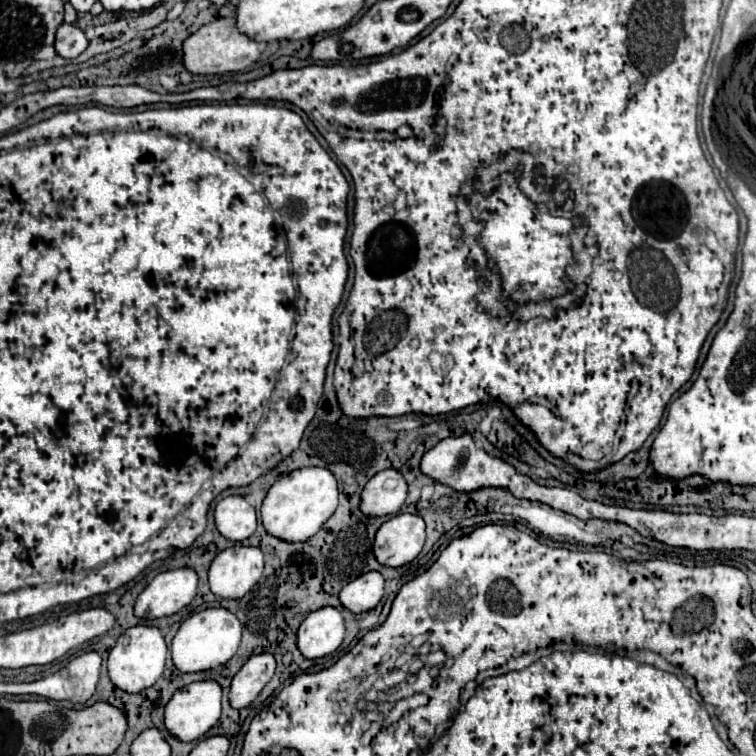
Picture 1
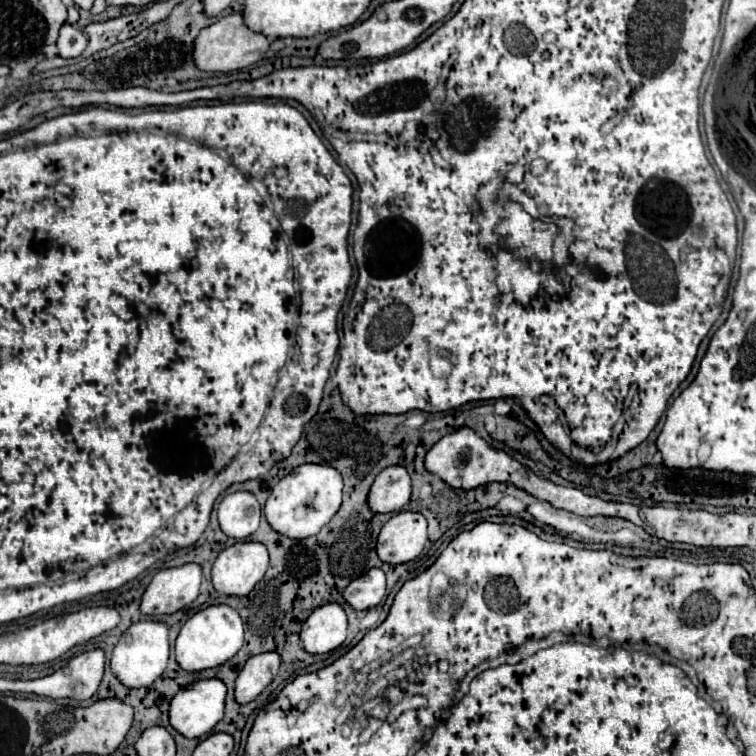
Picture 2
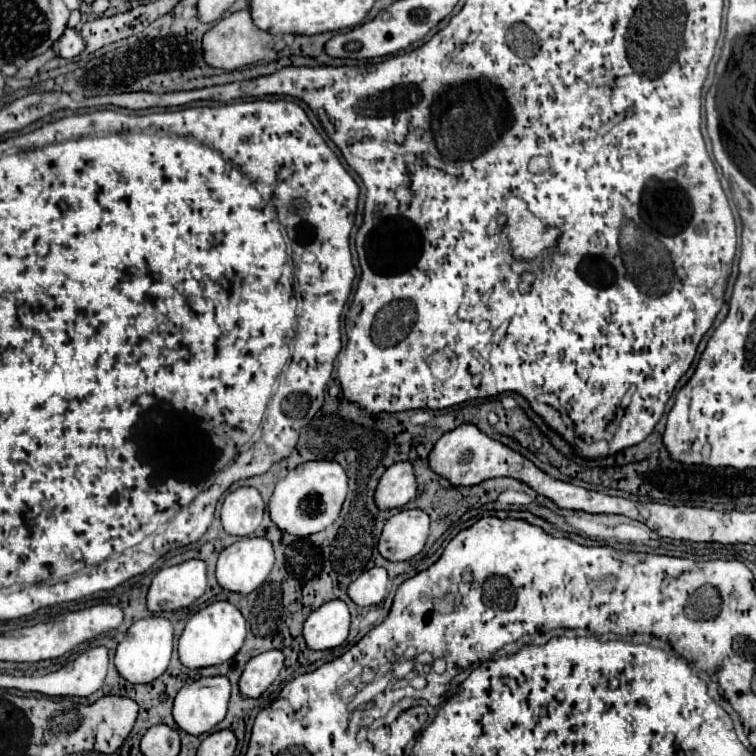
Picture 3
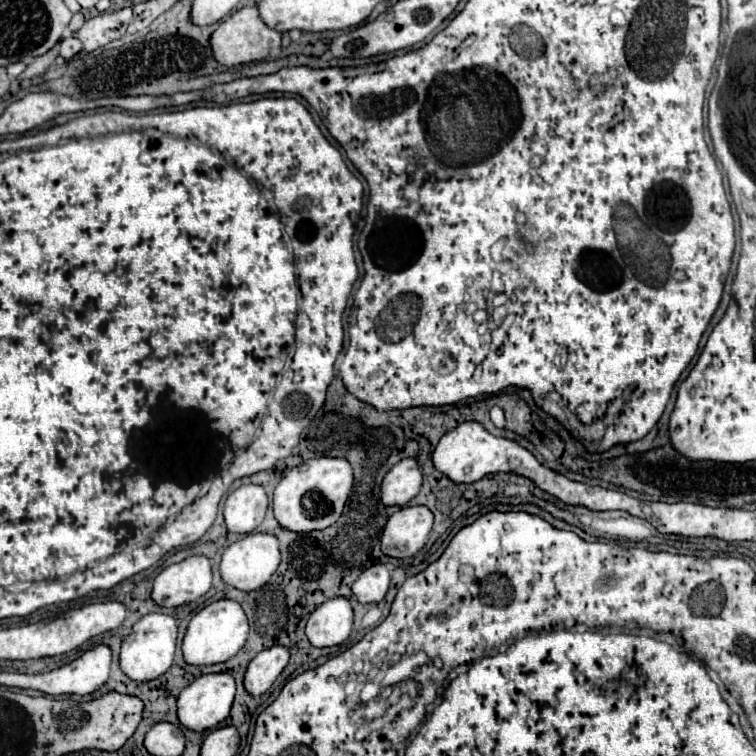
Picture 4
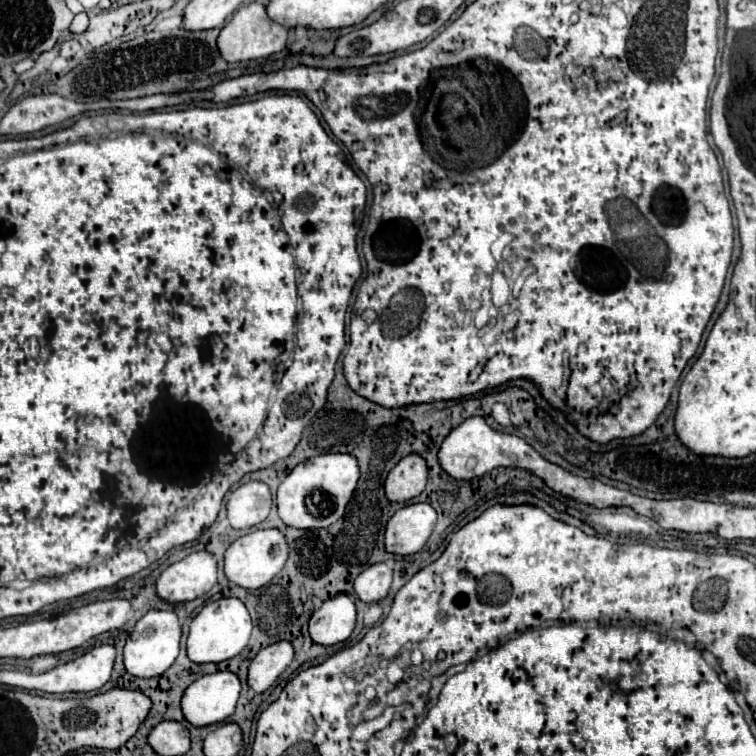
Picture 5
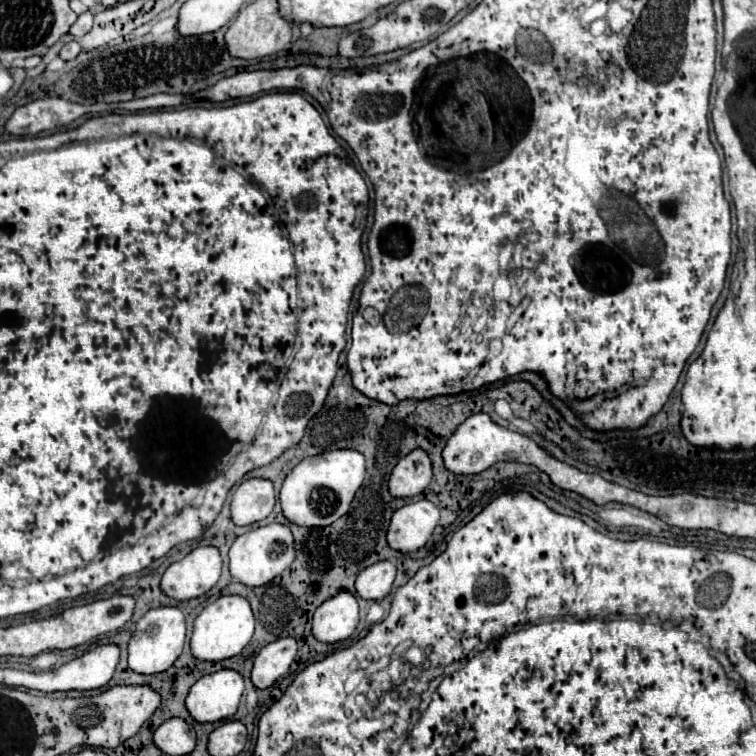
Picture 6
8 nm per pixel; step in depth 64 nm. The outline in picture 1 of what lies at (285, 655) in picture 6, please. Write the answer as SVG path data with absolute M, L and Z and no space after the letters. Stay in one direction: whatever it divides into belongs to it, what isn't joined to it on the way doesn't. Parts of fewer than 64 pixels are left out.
M272 654L250 656L248 662L232 680L230 704L232 708L246 708L262 692L276 672L276 658Z

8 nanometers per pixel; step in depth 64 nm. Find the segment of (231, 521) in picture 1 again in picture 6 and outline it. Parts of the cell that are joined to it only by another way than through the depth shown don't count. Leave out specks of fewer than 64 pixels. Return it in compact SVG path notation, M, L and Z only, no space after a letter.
M266 478L244 480L232 496L230 504L232 520L238 526L256 524L272 512L274 504L276 504L276 494L272 480Z

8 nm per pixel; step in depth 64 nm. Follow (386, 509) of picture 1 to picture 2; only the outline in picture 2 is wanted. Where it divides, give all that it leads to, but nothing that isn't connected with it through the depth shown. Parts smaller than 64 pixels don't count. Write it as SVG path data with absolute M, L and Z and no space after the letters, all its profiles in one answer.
M404 466L384 468L368 494L372 512L400 512L412 496L412 480Z

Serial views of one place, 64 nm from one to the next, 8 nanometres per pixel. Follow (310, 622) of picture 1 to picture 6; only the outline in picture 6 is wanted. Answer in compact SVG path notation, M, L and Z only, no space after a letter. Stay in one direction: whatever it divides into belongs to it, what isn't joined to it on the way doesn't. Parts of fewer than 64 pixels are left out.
M338 592L318 606L312 620L312 634L320 642L340 642L358 626L358 602L350 592Z

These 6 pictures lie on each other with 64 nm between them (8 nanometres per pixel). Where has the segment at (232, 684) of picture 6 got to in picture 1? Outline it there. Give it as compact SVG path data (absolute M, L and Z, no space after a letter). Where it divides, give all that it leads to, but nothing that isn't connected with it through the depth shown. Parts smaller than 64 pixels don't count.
M202 680L202 682L192 682L186 688L180 688L172 700L166 706L164 712L164 722L166 728L170 730L170 734L174 734L178 740L182 742L192 742L198 740L200 736L204 736L218 720L220 720L220 712L222 712L222 688L218 682L214 680Z

